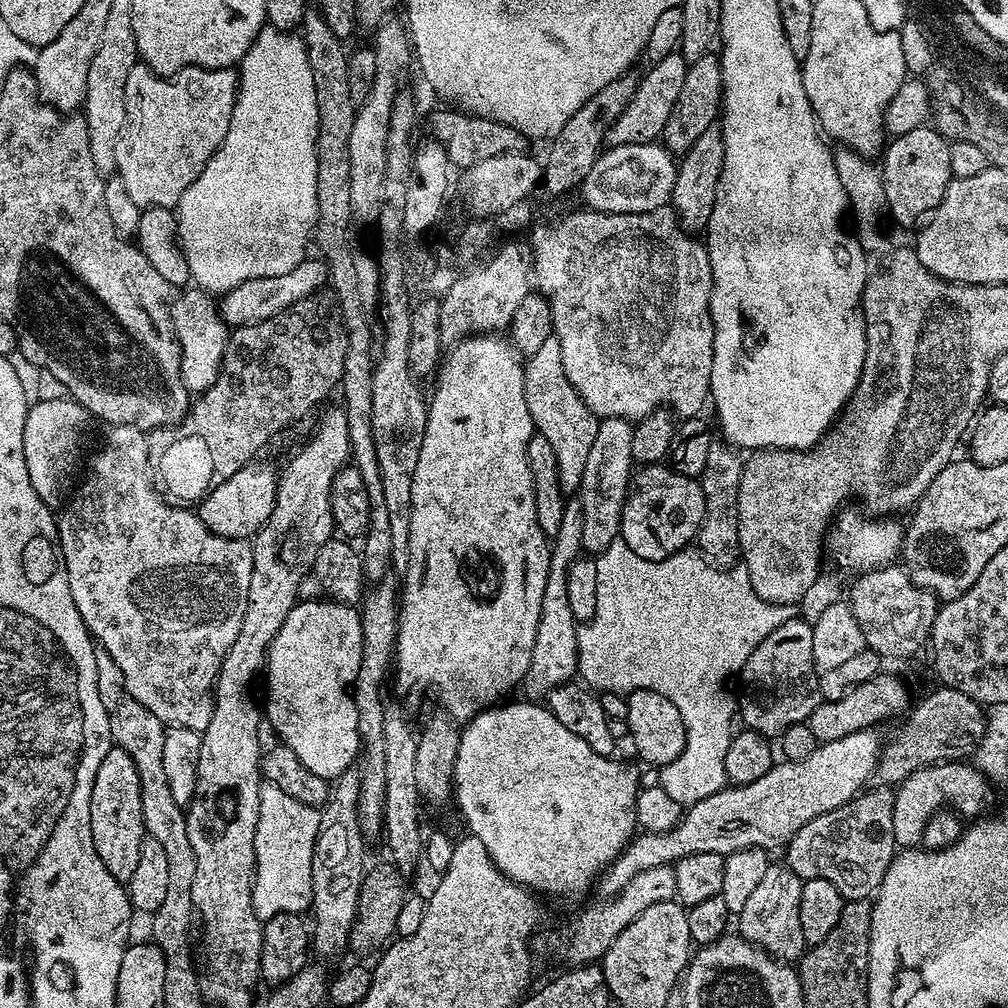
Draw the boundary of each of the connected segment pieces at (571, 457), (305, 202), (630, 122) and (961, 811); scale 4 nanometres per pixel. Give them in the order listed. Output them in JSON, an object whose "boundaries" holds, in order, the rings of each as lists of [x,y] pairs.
{"boundaries":[[[[551,335],[542,342],[541,348],[523,361],[524,393],[530,410],[533,429],[550,441],[554,454],[558,454],[558,482],[565,494],[577,491],[582,482],[582,470],[586,470],[586,457],[594,447],[600,420],[582,402],[578,390],[570,386],[566,370],[562,370],[562,350],[556,337]]],[[[271,26],[265,28],[252,40],[250,50],[240,59],[238,65],[238,83],[234,114],[230,118],[230,130],[226,130],[226,138],[222,146],[212,155],[210,162],[198,174],[198,178],[182,194],[178,205],[178,223],[180,225],[180,246],[184,249],[184,257],[190,266],[190,280],[210,294],[229,292],[234,286],[242,286],[242,282],[250,282],[250,278],[274,278],[278,274],[286,274],[294,270],[306,259],[304,252],[310,248],[314,236],[318,216],[318,154],[316,139],[318,138],[318,102],[314,98],[314,78],[310,71],[310,58],[306,58],[303,39],[292,32],[283,32]]],[[[672,52],[666,58],[655,61],[652,69],[643,77],[639,77],[634,98],[618,114],[616,121],[608,128],[606,137],[609,145],[617,144],[651,144],[659,141],[664,135],[666,122],[670,122],[670,110],[674,110],[674,102],[678,102],[678,93],[682,90],[682,82],[686,82],[686,70],[689,61]]],[[[968,762],[931,764],[922,770],[914,770],[910,778],[906,778],[894,788],[894,842],[904,850],[917,847],[922,838],[922,830],[926,830],[926,822],[930,822],[932,815],[939,812],[941,808],[949,807],[964,818],[979,817],[985,811],[983,808],[988,804],[988,788],[990,789],[990,781]]]]}

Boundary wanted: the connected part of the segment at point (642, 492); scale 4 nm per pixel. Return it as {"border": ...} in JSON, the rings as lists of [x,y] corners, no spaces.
{"border":[[[663,463],[650,464],[641,467],[639,471],[633,475],[631,487],[635,490],[629,491],[628,498],[624,502],[624,509],[622,510],[622,522],[620,523],[620,535],[619,539],[626,542],[626,546],[630,546],[630,550],[634,550],[634,554],[638,554],[638,558],[646,558],[647,560],[664,560],[667,556],[673,556],[675,552],[683,552],[689,547],[688,544],[697,539],[698,533],[700,531],[700,523],[704,517],[704,495],[702,494],[702,486],[700,485],[699,479],[683,476],[678,474],[671,468],[671,466],[665,466]]]}

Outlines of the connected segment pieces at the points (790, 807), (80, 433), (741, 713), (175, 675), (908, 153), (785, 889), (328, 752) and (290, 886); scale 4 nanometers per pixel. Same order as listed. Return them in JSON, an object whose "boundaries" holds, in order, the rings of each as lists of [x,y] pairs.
{"boundaries":[[[[876,730],[855,732],[846,738],[817,743],[814,754],[808,755],[807,758],[781,759],[773,763],[772,768],[766,770],[762,778],[758,778],[758,782],[725,786],[718,794],[710,794],[710,798],[691,805],[681,815],[678,826],[665,832],[644,832],[629,840],[628,847],[621,852],[618,859],[612,861],[601,872],[598,888],[601,888],[604,894],[615,894],[622,890],[622,886],[626,886],[626,882],[630,882],[630,878],[634,878],[634,874],[642,870],[650,870],[650,866],[675,865],[677,860],[690,854],[718,854],[725,857],[731,852],[747,848],[783,849],[790,842],[790,838],[794,838],[794,834],[798,834],[798,830],[806,826],[806,822],[818,818],[818,814],[838,810],[838,806],[860,795],[865,785],[873,779],[876,763],[880,761],[882,739],[880,740],[878,733],[879,731]]],[[[71,398],[36,400],[26,414],[24,453],[26,470],[30,470],[30,486],[38,490],[38,498],[42,498],[50,509],[59,509],[73,487],[72,475],[76,472],[76,459],[80,456],[80,439],[84,436],[88,420],[90,413]]],[[[793,618],[782,622],[782,626],[778,626],[778,630],[770,630],[770,634],[766,634],[766,638],[762,638],[762,642],[758,642],[758,646],[754,646],[754,654],[750,654],[750,658],[746,660],[746,666],[741,670],[738,677],[738,716],[742,721],[743,727],[749,732],[758,732],[765,738],[778,738],[790,726],[795,724],[803,724],[807,721],[810,714],[814,714],[814,710],[822,703],[820,699],[820,677],[816,670],[814,662],[814,634],[812,633],[812,624],[809,621]]],[[[118,424],[107,429],[108,437],[104,445],[96,452],[96,457],[88,464],[89,476],[75,489],[74,495],[63,505],[58,516],[60,529],[60,545],[66,562],[66,574],[70,578],[70,594],[74,594],[74,606],[78,606],[78,614],[82,614],[82,622],[86,622],[92,639],[103,651],[118,662],[122,676],[126,678],[126,688],[150,714],[160,719],[161,724],[174,727],[188,727],[192,731],[203,734],[206,726],[210,726],[212,701],[216,679],[220,673],[222,662],[234,646],[234,638],[238,638],[238,629],[242,627],[242,614],[246,614],[246,602],[250,594],[250,570],[252,569],[252,545],[248,540],[231,540],[222,538],[211,532],[199,515],[191,507],[168,504],[156,493],[153,477],[150,475],[150,448],[145,429]]],[[[925,126],[895,137],[882,153],[882,173],[885,184],[887,211],[900,224],[923,221],[942,202],[948,184],[954,179],[950,164],[952,144],[935,127]]],[[[769,863],[761,884],[750,894],[749,901],[737,913],[737,933],[744,940],[758,945],[765,952],[786,962],[800,959],[808,946],[805,934],[802,933],[801,919],[798,918],[798,910],[801,909],[802,884],[803,881],[785,863]]],[[[301,599],[292,607],[290,614],[286,614],[286,622],[282,622],[274,642],[268,647],[266,718],[274,726],[279,743],[294,750],[294,754],[298,754],[298,762],[302,762],[306,770],[329,782],[353,767],[362,750],[353,692],[361,662],[362,622],[359,611],[353,605],[342,604],[338,600]]],[[[273,784],[261,785],[252,901],[255,914],[262,922],[278,913],[299,915],[311,907],[312,852],[319,831],[320,813],[315,805],[292,798]]]]}

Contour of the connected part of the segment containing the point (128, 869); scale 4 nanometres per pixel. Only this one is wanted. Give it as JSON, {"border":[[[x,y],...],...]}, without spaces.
{"border":[[[113,746],[102,758],[98,774],[94,774],[94,790],[90,794],[90,834],[94,834],[94,850],[102,858],[102,866],[114,878],[127,882],[138,870],[138,854],[145,838],[142,818],[142,790],[138,782],[138,766],[126,750]]]}

